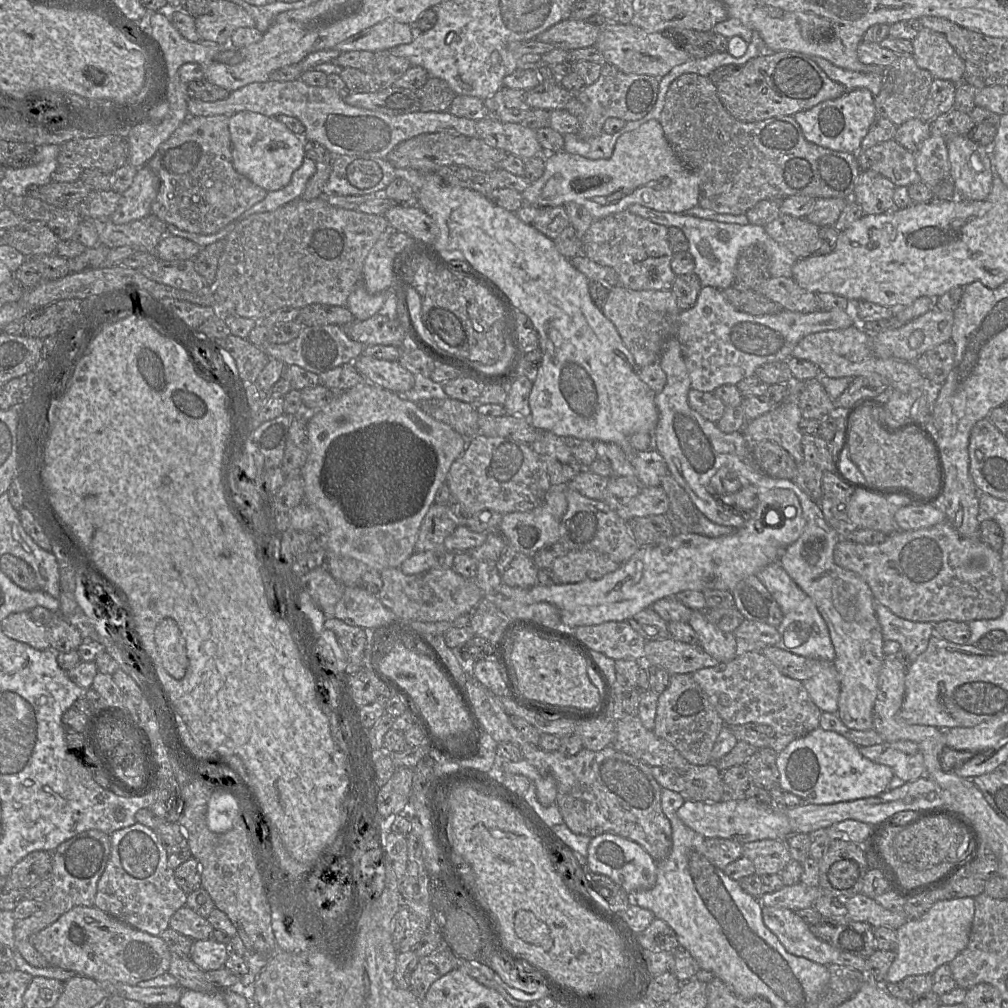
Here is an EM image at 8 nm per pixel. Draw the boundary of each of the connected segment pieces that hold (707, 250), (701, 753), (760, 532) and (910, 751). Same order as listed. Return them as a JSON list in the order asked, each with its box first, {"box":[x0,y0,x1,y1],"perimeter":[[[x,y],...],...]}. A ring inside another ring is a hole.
[{"box":[627,204,798,290],"perimeter":[[[632,204],[627,210],[653,223],[665,227],[677,227],[683,231],[689,242],[688,252],[691,253],[695,261],[693,273],[698,276],[702,287],[709,286],[718,290],[724,290],[733,286],[735,284],[736,267],[740,252],[752,245],[763,247],[769,255],[770,277],[791,278],[792,268],[798,260],[786,247],[773,240],[763,226],[752,224],[737,225],[678,213],[659,212],[640,204]]]},{"box":[654,674,724,764],"perimeter":[[[692,674],[670,676],[668,687],[658,696],[654,733],[669,742],[690,764],[711,763],[711,752],[724,722]]]},{"box":[498,486,806,630],"perimeter":[[[757,486],[743,489],[754,494],[755,508],[749,514],[742,514],[745,516],[743,525],[731,535],[709,538],[696,533],[675,533],[659,544],[639,547],[619,568],[600,579],[551,586],[536,584],[530,588],[511,587],[501,583],[498,595],[523,604],[553,604],[559,611],[562,627],[572,630],[578,626],[628,621],[656,601],[675,597],[686,590],[731,592],[741,580],[757,575],[766,566],[777,563],[787,547],[801,536],[806,525],[799,499],[792,491],[769,490]],[[788,506],[796,509],[796,515],[792,519],[782,519],[779,524],[779,515]]]},{"box":[859,741,925,782],"perimeter":[[[913,741],[883,742],[859,747],[859,752],[874,763],[890,767],[893,774],[905,782],[925,776],[923,754]]]}]

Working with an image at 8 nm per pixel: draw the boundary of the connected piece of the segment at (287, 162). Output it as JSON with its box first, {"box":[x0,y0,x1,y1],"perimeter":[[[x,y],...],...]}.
{"box":[229,111,306,192],"perimeter":[[[241,111],[230,116],[229,132],[232,144],[232,162],[235,170],[267,192],[280,190],[287,186],[293,173],[300,168],[306,157],[304,139],[293,133],[275,117],[250,111]]]}

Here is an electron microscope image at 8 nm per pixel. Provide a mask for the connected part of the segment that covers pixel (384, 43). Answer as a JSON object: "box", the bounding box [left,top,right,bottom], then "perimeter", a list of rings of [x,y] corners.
{"box":[333,20,413,54],"perimeter":[[[385,20],[337,44],[333,49],[340,54],[350,51],[370,51],[376,53],[383,50],[391,50],[399,45],[409,44],[413,40],[412,26],[395,20]]]}

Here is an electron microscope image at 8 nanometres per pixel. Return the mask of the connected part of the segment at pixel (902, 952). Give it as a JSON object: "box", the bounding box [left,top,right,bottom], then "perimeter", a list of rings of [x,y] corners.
{"box":[886,897,975,983],"perimeter":[[[965,897],[937,901],[925,914],[908,920],[896,930],[896,958],[890,966],[886,983],[897,983],[908,976],[932,975],[943,964],[949,964],[969,942],[975,912],[974,898]]]}

